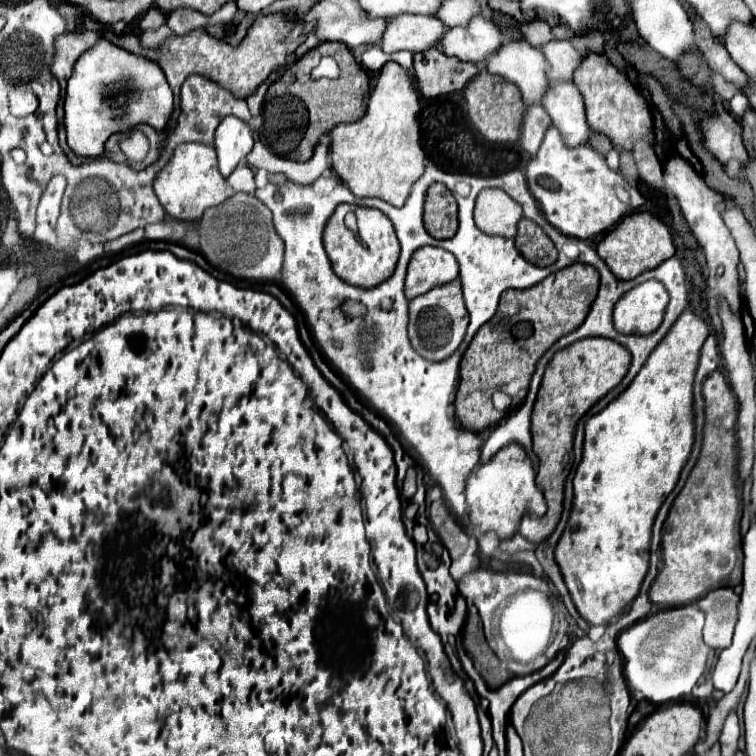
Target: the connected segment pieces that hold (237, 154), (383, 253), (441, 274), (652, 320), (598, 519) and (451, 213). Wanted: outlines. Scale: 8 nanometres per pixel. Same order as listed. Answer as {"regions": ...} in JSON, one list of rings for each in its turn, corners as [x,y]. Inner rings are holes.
{"regions":[[[[225,117],[215,131],[215,151],[219,171],[227,177],[251,151],[253,135],[249,127],[237,117]]],[[[341,203],[333,215],[329,217],[327,225],[325,225],[325,233],[323,233],[323,245],[327,251],[327,257],[333,265],[333,271],[347,283],[353,283],[355,287],[375,287],[379,283],[383,283],[395,269],[397,265],[397,257],[399,257],[399,241],[395,237],[395,229],[393,223],[377,209],[367,209],[367,207],[353,207],[353,205],[345,205]],[[353,211],[357,217],[357,237],[349,233],[349,229],[345,227],[345,215]]],[[[421,247],[413,253],[407,267],[405,297],[411,301],[433,287],[457,279],[457,275],[459,267],[449,251],[439,247]]],[[[645,281],[617,301],[613,307],[613,325],[625,335],[649,335],[661,325],[667,303],[669,295],[659,281]]],[[[683,311],[629,387],[603,411],[585,421],[583,457],[573,477],[573,507],[557,543],[555,561],[579,615],[589,625],[605,625],[617,617],[639,593],[649,569],[653,519],[663,499],[673,491],[693,445],[693,377],[707,335],[709,327],[705,321],[691,311]]],[[[433,183],[425,195],[425,213],[423,213],[425,229],[435,239],[449,239],[457,231],[457,203],[451,191]]]]}

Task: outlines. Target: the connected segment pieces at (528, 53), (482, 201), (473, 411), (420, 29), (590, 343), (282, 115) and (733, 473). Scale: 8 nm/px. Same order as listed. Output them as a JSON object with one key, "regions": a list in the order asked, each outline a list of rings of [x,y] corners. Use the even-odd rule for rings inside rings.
{"regions":[[[[509,41],[485,61],[489,73],[517,85],[525,105],[543,101],[549,89],[547,67],[543,51],[531,47],[527,41]]],[[[483,189],[475,201],[475,225],[489,235],[515,237],[521,207],[501,189]]],[[[573,263],[557,273],[551,273],[545,281],[529,289],[507,289],[501,293],[497,313],[491,321],[481,325],[463,353],[459,365],[459,387],[455,395],[455,417],[469,431],[483,431],[491,425],[497,425],[503,419],[503,411],[497,411],[489,395],[483,395],[487,387],[503,387],[513,399],[513,407],[521,405],[527,395],[529,379],[535,371],[535,363],[541,355],[563,335],[571,333],[585,321],[589,305],[593,303],[599,287],[599,273],[587,263]],[[529,321],[533,325],[533,335],[527,339],[515,339],[511,329],[513,325]]],[[[399,15],[391,17],[387,31],[381,39],[381,49],[385,53],[395,51],[411,51],[411,53],[425,53],[431,49],[445,33],[445,25],[437,17],[425,15]]],[[[589,337],[571,343],[569,347],[557,351],[549,361],[537,401],[533,405],[533,451],[541,461],[537,471],[537,487],[543,489],[543,497],[547,501],[547,513],[543,517],[525,515],[519,525],[519,533],[531,541],[541,543],[545,541],[563,511],[563,483],[573,463],[573,433],[577,421],[589,411],[593,403],[597,403],[607,391],[621,383],[623,375],[627,373],[631,363],[631,353],[613,339],[603,337]]],[[[319,43],[315,49],[295,61],[279,81],[275,81],[263,103],[263,133],[271,149],[293,161],[307,161],[319,137],[339,123],[353,123],[365,115],[369,95],[369,75],[341,43]],[[321,57],[333,57],[341,69],[339,79],[311,79],[309,71],[319,65]]],[[[719,371],[711,373],[711,375],[705,379],[705,383],[703,383],[703,399],[705,399],[705,427],[703,427],[703,445],[701,445],[701,453],[699,453],[699,459],[697,459],[695,467],[691,469],[691,473],[689,473],[689,477],[687,477],[685,487],[681,489],[681,493],[677,495],[677,499],[673,501],[673,505],[671,505],[671,509],[669,509],[669,515],[667,515],[667,521],[665,521],[665,523],[669,525],[669,531],[665,531],[665,539],[661,541],[661,549],[663,549],[663,567],[659,569],[655,581],[653,581],[651,589],[649,589],[649,599],[651,599],[651,603],[657,605],[657,607],[679,607],[679,605],[693,603],[693,601],[701,599],[705,593],[717,589],[717,587],[729,577],[729,573],[733,571],[735,561],[737,561],[735,547],[737,547],[737,543],[739,543],[739,519],[741,519],[741,501],[739,501],[739,491],[737,491],[737,469],[735,469],[735,465],[737,465],[737,447],[735,447],[735,445],[737,445],[737,439],[735,439],[737,399],[735,399],[733,391],[729,389],[725,377],[723,377]]]]}

